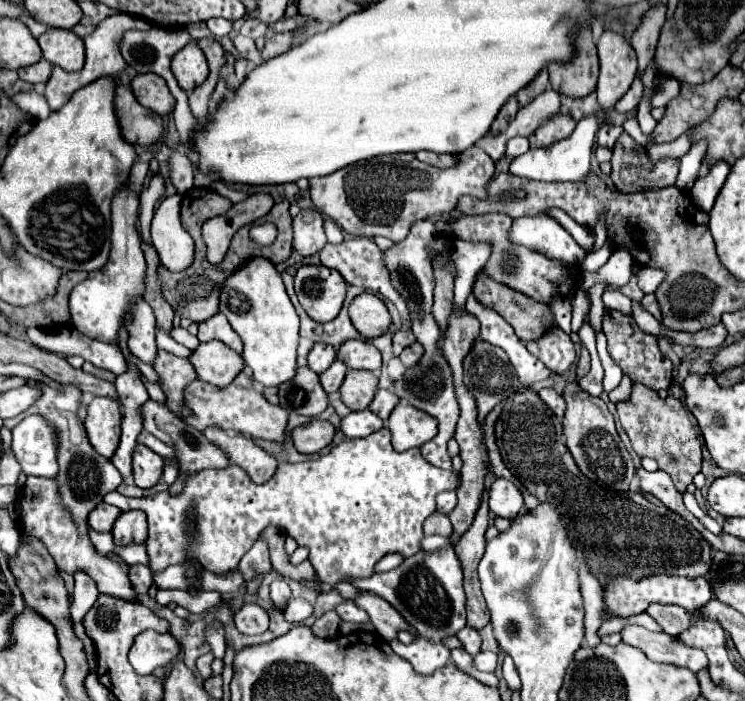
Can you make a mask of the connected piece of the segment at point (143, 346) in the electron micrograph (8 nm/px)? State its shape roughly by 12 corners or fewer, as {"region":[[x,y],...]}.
{"region":[[144,300],[134,304],[128,350],[148,364],[156,354],[156,316]]}

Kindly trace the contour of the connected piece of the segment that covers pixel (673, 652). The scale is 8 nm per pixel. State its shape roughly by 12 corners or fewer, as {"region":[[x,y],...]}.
{"region":[[642,626],[622,630],[626,644],[638,646],[656,662],[708,666],[702,650],[690,648],[666,632]]}

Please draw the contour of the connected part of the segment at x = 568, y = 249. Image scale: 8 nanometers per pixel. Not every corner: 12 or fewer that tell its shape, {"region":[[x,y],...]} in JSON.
{"region":[[548,214],[518,218],[512,242],[582,264],[586,252]]}

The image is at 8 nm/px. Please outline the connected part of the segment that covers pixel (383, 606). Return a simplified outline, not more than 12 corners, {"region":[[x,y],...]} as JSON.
{"region":[[374,592],[354,598],[374,630],[388,642],[400,628],[412,632],[398,612]]}

